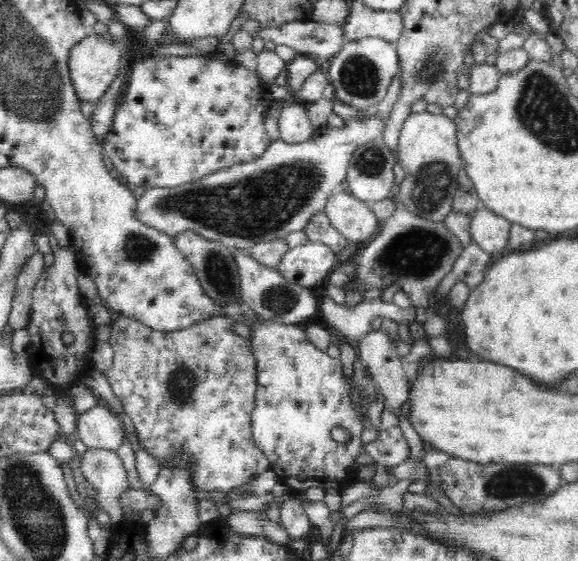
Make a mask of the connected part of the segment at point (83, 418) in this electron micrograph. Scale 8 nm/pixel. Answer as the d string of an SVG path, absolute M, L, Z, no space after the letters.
M103 404L78 413L76 429L88 448L117 452L126 439L122 422Z

